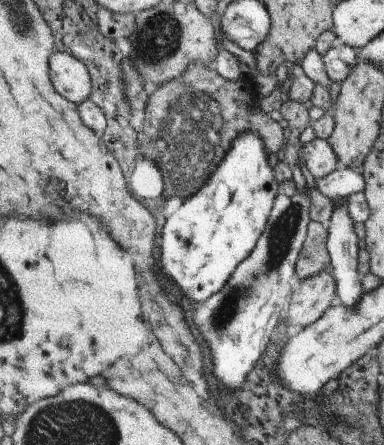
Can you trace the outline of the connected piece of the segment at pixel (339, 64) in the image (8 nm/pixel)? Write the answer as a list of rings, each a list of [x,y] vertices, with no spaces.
[[[339,42],[329,49],[324,56],[324,61],[332,82],[343,82],[358,65],[358,50]]]

